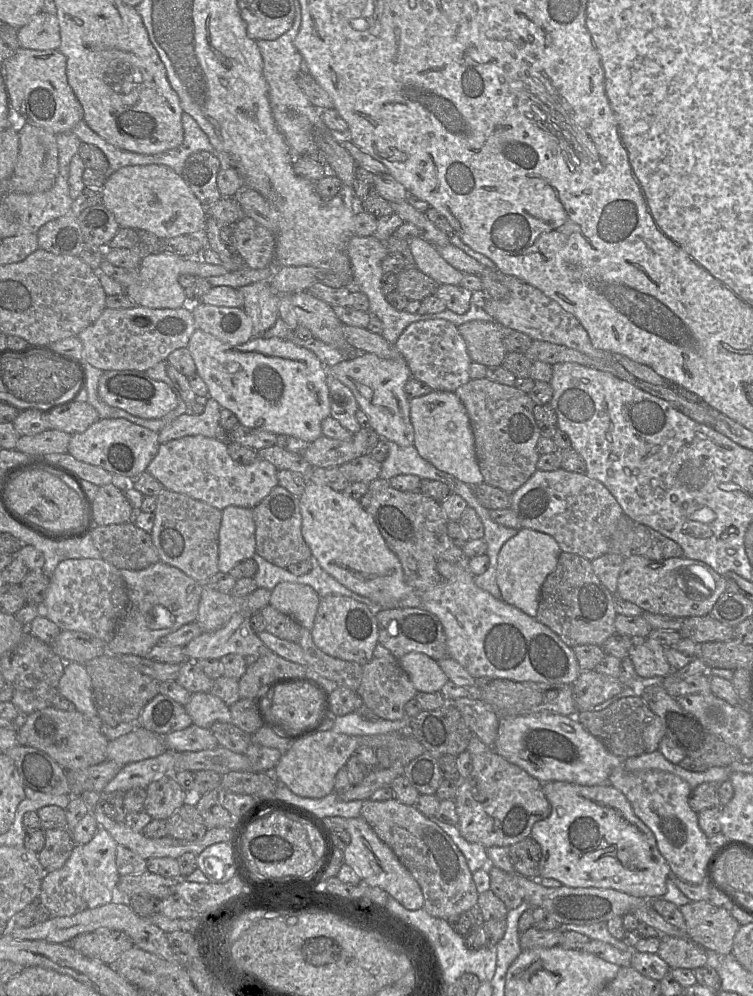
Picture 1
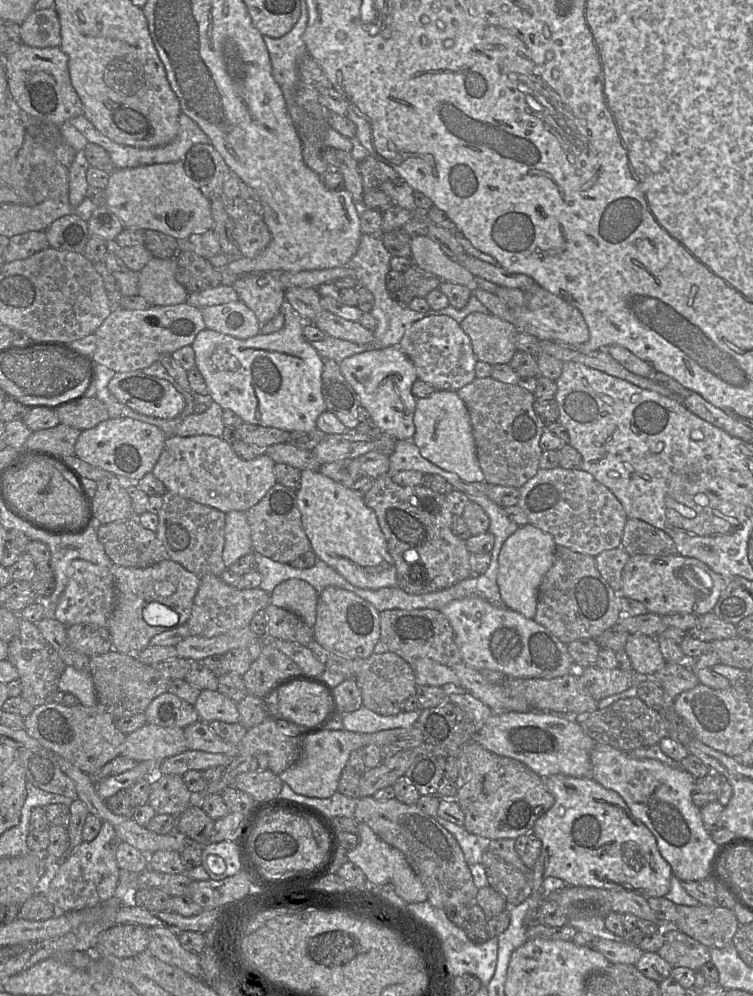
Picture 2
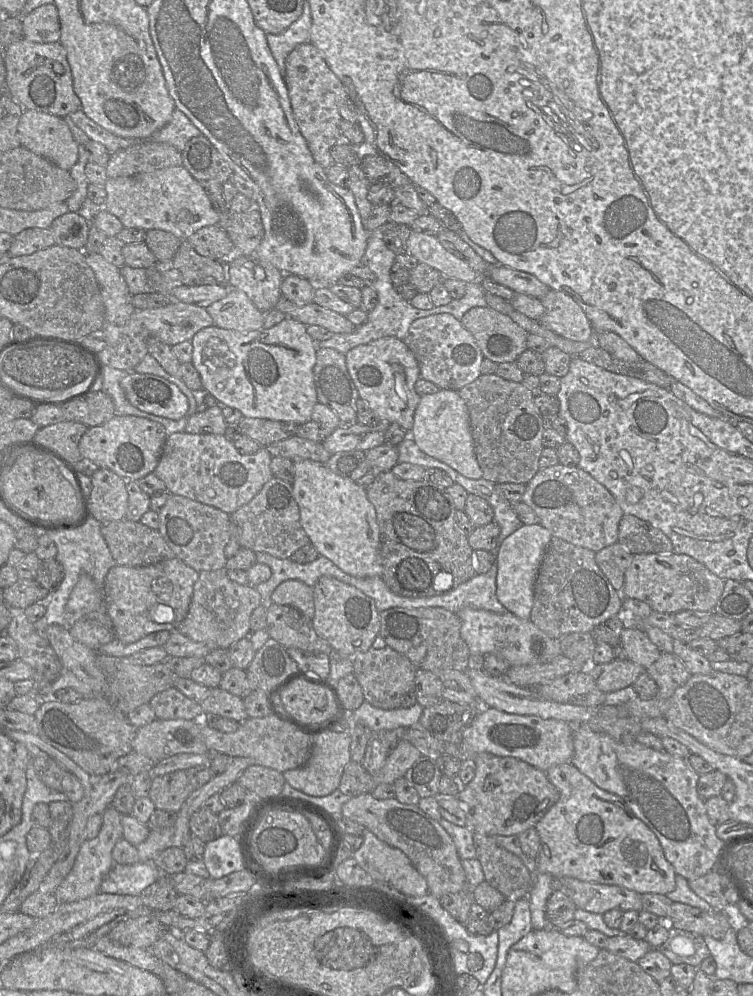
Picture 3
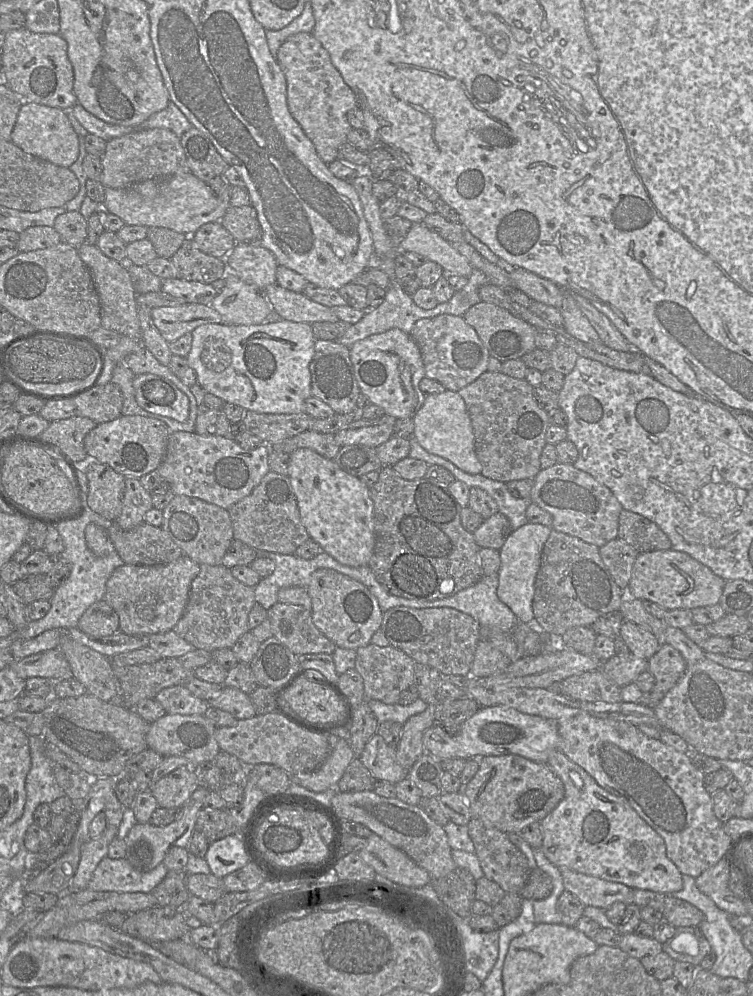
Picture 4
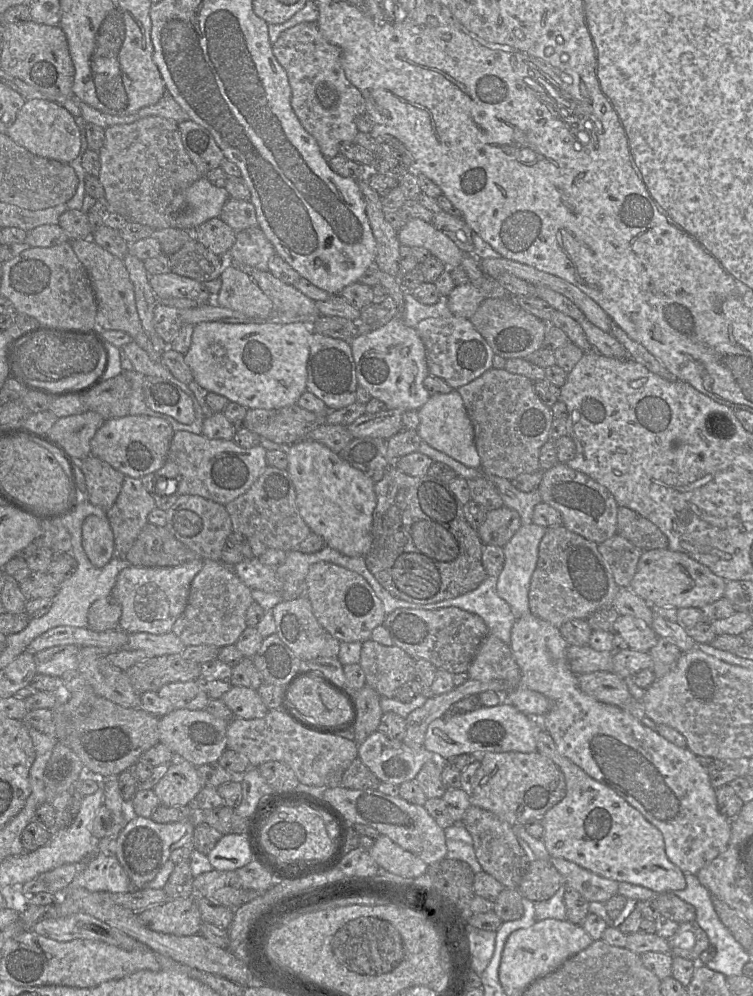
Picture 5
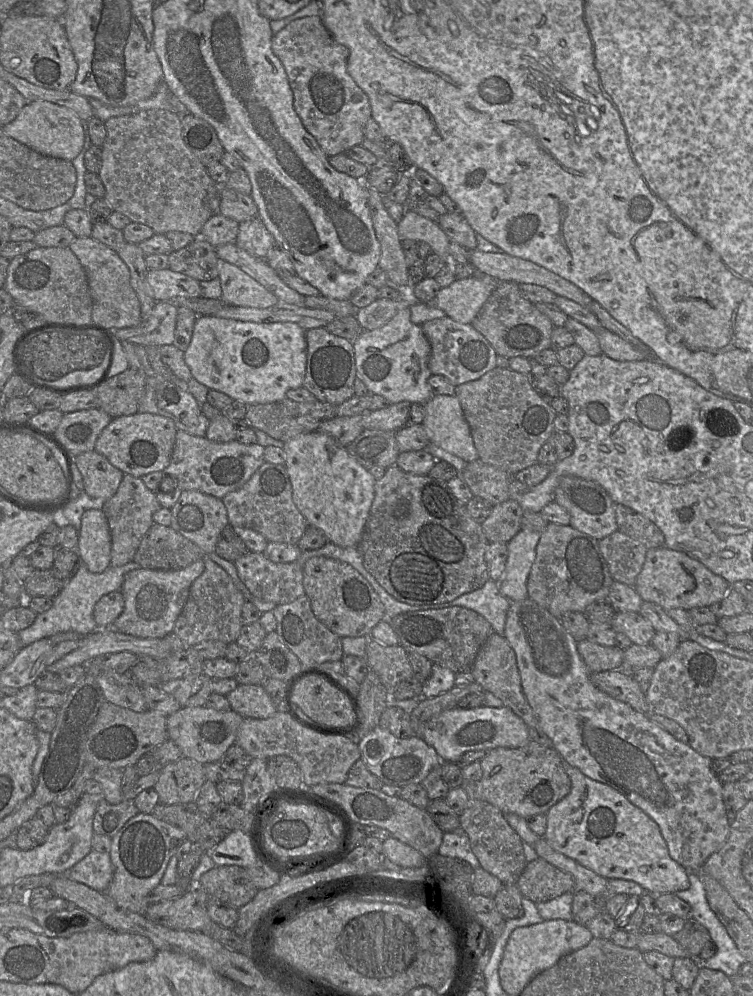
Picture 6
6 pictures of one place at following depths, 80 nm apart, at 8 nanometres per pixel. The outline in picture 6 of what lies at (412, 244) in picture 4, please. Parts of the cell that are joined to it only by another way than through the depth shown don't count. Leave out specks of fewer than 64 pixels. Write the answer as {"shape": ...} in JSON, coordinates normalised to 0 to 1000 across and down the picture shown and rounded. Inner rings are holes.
{"shape":[[[541,211],[529,223],[529,234],[534,241],[568,244],[578,255],[596,260],[598,240],[582,224],[562,218],[547,211]]]}

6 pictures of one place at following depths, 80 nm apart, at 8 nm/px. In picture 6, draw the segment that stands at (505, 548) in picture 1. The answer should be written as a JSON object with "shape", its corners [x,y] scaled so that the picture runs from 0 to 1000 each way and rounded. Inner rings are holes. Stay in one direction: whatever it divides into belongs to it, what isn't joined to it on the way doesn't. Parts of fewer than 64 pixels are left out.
{"shape":[[[692,531],[673,546],[672,570],[661,587],[679,604],[701,600],[700,583],[718,537],[718,534]]]}

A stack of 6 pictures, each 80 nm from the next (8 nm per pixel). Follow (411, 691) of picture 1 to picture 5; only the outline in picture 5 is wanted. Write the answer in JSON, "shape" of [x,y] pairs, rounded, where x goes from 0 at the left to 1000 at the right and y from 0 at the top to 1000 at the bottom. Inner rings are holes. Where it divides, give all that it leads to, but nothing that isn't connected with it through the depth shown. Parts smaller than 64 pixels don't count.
{"shape":[[[490,642],[481,646],[477,667],[485,677],[486,688],[506,700],[523,700],[525,694],[533,688],[551,681],[550,664],[551,662],[526,648],[511,649]]]}

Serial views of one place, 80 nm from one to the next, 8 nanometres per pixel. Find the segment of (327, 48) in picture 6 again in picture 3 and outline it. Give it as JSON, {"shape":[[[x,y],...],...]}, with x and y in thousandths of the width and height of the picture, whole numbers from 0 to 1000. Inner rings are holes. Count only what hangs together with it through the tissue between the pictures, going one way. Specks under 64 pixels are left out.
{"shape":[[[414,42],[397,44],[384,53],[378,65],[378,82],[390,119],[414,158],[434,170],[445,165],[440,150],[453,140],[454,117],[450,107],[458,101],[466,101],[462,91]]]}

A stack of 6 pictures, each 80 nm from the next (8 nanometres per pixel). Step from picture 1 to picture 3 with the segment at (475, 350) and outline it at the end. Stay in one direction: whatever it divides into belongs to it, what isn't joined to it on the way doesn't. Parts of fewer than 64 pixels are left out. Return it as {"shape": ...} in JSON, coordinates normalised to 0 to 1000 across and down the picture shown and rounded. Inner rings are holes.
{"shape":[[[648,307],[624,310],[612,324],[628,336],[643,358],[660,365],[684,363],[700,351],[703,334]]]}

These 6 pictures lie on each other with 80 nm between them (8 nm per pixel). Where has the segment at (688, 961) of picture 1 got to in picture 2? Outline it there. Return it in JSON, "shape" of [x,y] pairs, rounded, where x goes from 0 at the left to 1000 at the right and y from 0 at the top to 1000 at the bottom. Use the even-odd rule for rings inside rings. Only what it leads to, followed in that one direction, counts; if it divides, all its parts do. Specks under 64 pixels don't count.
{"shape":[[[892,930],[882,933],[882,947],[873,957],[892,972],[912,971],[926,974],[944,964],[942,951]]]}

